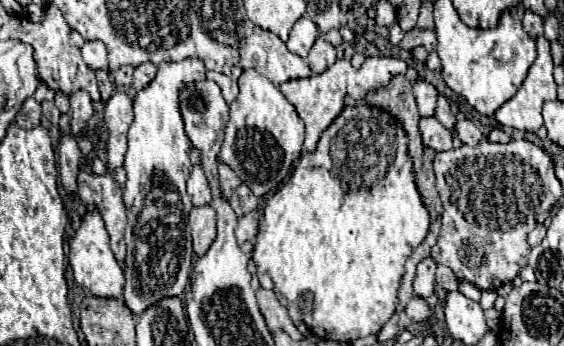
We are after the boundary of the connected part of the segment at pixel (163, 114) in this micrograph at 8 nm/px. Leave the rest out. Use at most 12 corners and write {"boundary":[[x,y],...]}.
{"boundary":[[199,59],[137,91],[125,153],[125,303],[183,295]]}

